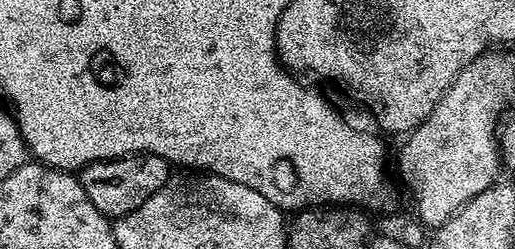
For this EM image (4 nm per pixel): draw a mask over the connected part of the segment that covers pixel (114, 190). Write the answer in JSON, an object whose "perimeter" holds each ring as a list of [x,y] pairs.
{"perimeter":[[[151,153],[117,157],[111,161],[94,161],[80,170],[80,180],[88,199],[92,199],[96,211],[111,219],[128,215],[128,211],[136,211],[136,207],[140,207],[144,199],[152,199],[152,195],[156,195],[156,191],[160,191],[160,187],[164,187],[171,176],[170,162]]]}

